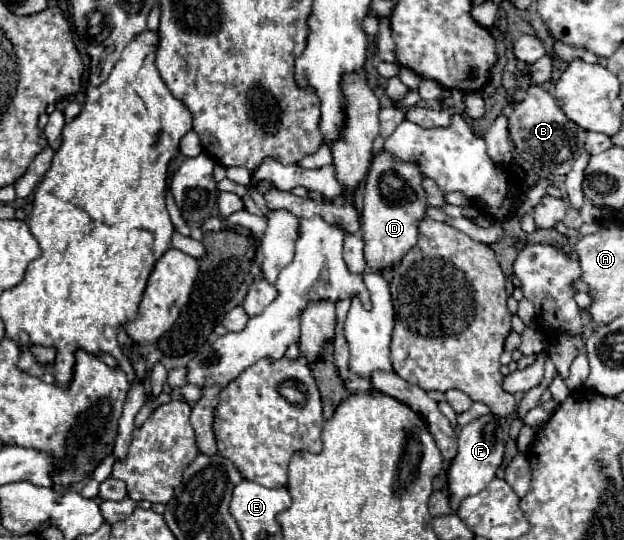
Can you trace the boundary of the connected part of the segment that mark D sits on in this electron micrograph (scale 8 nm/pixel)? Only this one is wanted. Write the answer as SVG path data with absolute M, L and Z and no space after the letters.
M381 149L365 177L365 197L361 213L361 233L365 241L365 259L369 269L381 271L397 261L417 243L417 227L427 211L423 173L417 161L401 161Z

